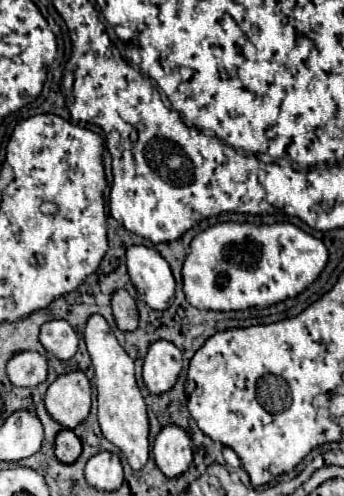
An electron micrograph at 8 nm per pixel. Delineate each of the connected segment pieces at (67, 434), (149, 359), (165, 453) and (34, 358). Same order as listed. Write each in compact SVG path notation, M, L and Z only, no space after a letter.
M61 429L55 439L55 455L63 463L73 463L81 453L81 441L71 429Z
M153 341L143 361L143 381L151 393L169 391L181 371L181 349L171 341Z
M165 425L153 443L153 457L157 467L167 477L177 477L187 471L193 459L193 441L179 425Z
M23 351L9 359L7 375L17 387L35 387L47 377L47 359L37 351Z

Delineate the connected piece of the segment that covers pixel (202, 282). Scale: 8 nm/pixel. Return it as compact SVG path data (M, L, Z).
M225 221L193 237L181 271L183 293L197 309L235 311L267 307L301 293L317 279L325 265L327 247L323 241L289 221L271 225Z

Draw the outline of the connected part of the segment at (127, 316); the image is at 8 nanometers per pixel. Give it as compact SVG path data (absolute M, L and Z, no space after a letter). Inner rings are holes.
M117 289L111 295L111 309L113 309L115 323L121 331L133 331L137 327L137 321L139 321L137 305L135 305L135 299L125 289Z

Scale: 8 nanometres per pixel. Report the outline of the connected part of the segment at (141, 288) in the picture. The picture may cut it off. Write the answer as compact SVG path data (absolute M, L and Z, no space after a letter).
M145 245L127 249L127 271L137 289L137 297L151 309L167 309L175 299L175 279L169 263L159 251Z

